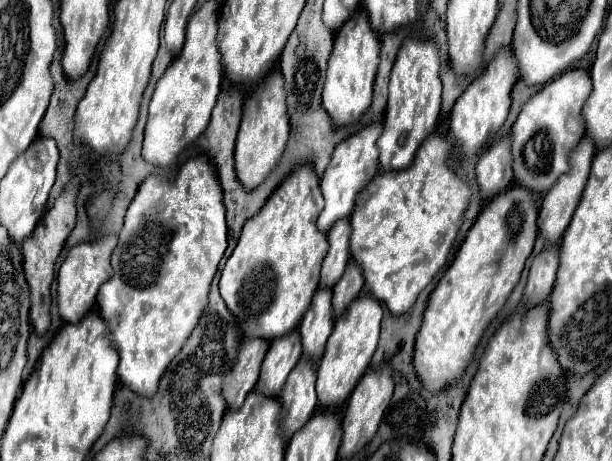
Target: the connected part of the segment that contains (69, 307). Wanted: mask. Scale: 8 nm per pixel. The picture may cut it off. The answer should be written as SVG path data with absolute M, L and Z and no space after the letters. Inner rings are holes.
M109 235L89 243L79 243L69 251L57 275L57 283L59 283L57 303L59 303L59 315L63 317L63 321L77 323L93 309L99 287L113 275L111 253L115 247L117 247L117 235Z

